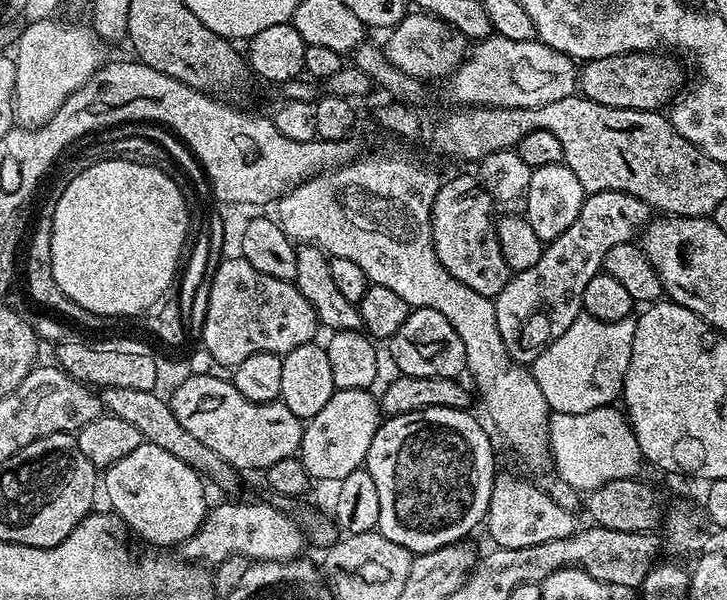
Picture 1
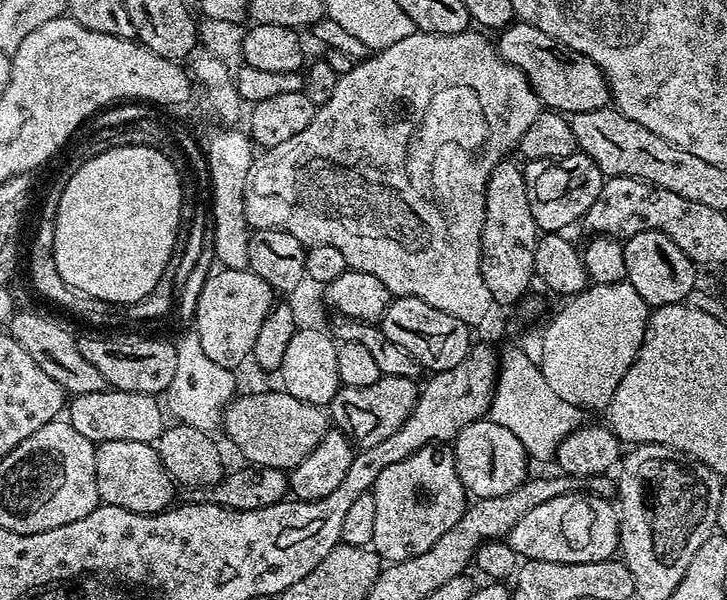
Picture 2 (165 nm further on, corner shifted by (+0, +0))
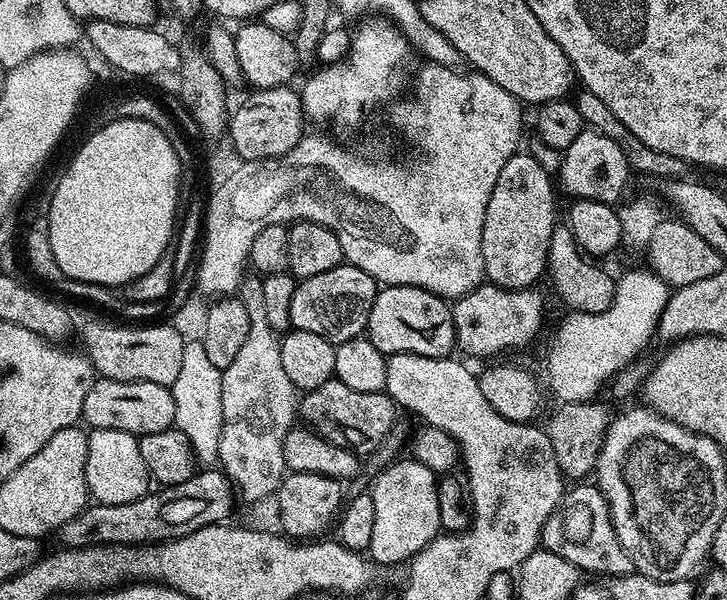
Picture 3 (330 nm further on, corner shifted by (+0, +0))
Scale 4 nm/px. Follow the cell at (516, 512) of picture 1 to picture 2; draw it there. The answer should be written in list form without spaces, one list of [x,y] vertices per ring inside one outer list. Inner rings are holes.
[[[584,494],[559,496],[550,498],[550,502],[542,502],[542,506],[534,506],[526,518],[512,527],[506,540],[516,555],[525,561],[563,564],[602,562],[617,555],[620,546],[620,517],[611,499],[591,500]]]

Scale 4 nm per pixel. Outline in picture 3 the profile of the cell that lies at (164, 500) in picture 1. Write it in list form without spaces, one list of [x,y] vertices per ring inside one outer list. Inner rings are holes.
[[[91,429],[88,432],[84,469],[89,497],[97,504],[134,502],[147,496],[150,491],[149,472],[142,462],[138,439],[126,434],[126,430]]]

